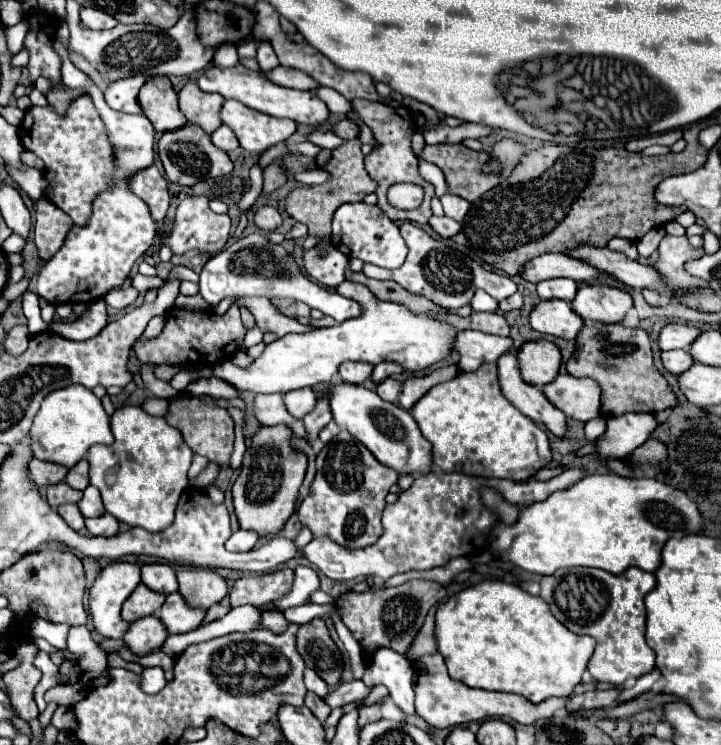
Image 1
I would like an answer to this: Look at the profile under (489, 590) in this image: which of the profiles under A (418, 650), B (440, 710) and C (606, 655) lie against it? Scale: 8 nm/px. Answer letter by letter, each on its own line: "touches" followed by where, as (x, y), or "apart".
A: touches (434, 628)
B: touches (493, 690)
C: touches (571, 630)

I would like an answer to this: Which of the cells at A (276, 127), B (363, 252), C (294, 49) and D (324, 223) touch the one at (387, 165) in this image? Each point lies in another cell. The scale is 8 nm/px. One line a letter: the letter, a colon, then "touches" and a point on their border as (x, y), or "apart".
A: apart
B: touches (386, 215)
C: touches (368, 100)
D: touches (375, 181)

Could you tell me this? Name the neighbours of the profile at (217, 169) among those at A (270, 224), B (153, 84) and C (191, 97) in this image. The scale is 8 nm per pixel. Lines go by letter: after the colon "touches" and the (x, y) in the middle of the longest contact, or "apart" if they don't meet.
A: apart
B: touches (175, 128)
C: touches (200, 127)

